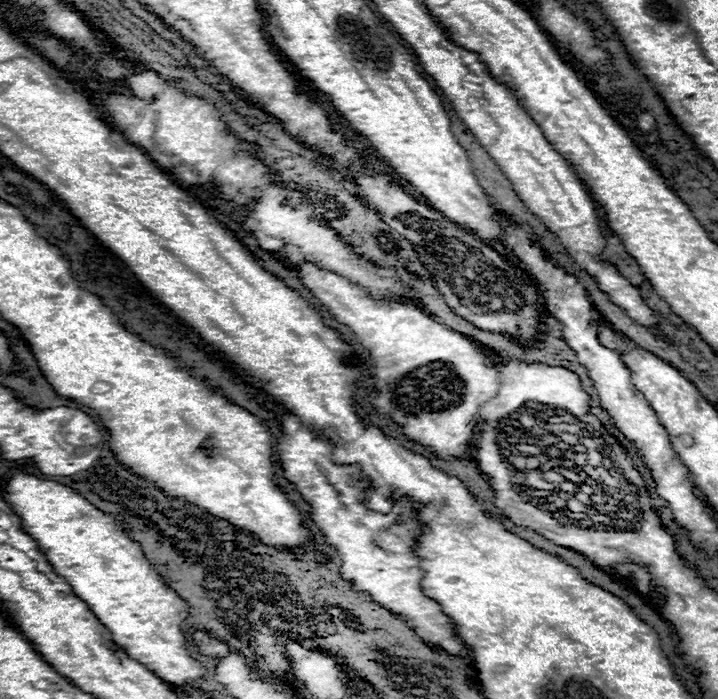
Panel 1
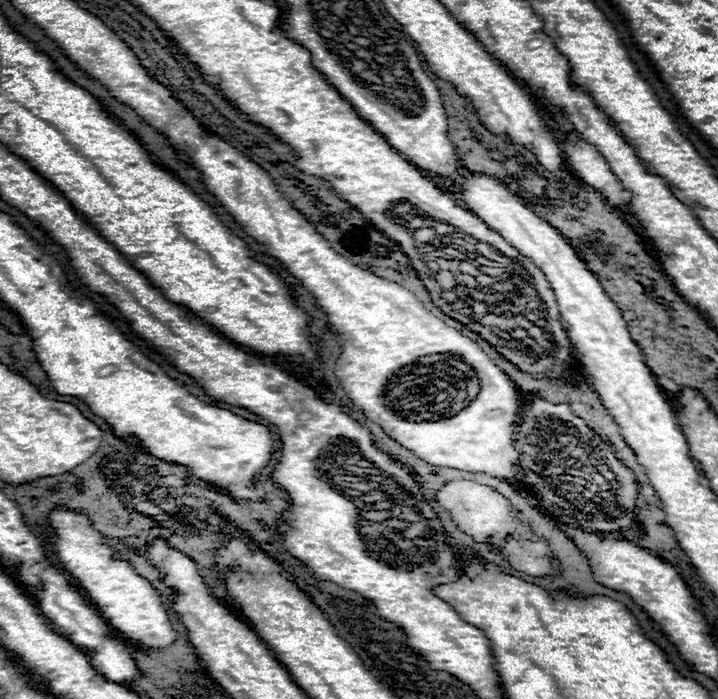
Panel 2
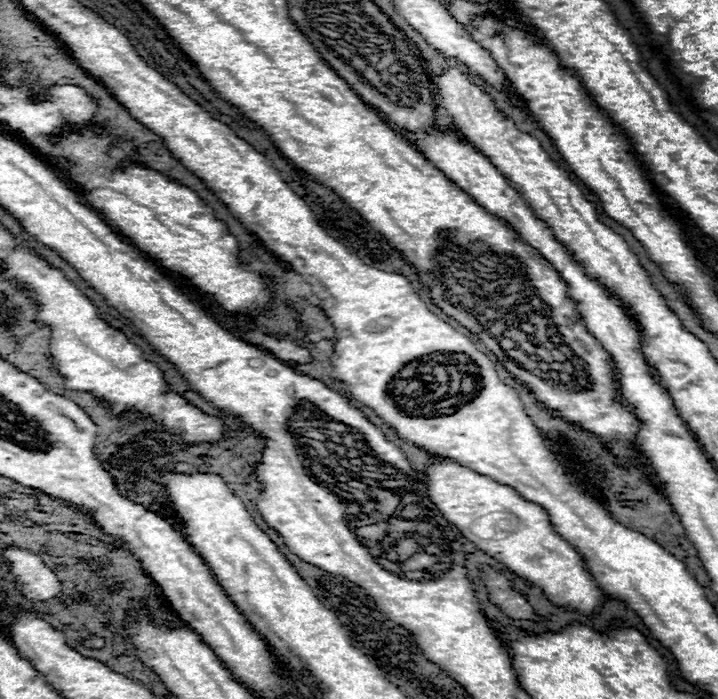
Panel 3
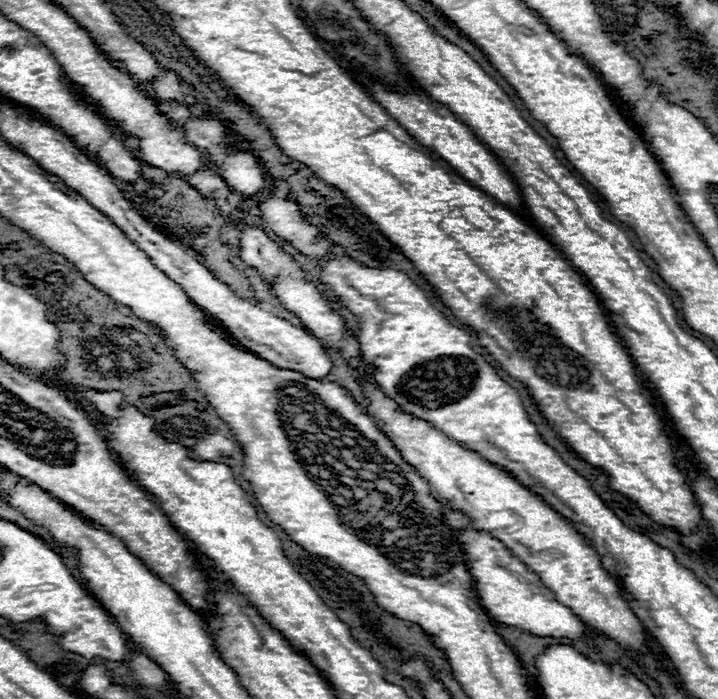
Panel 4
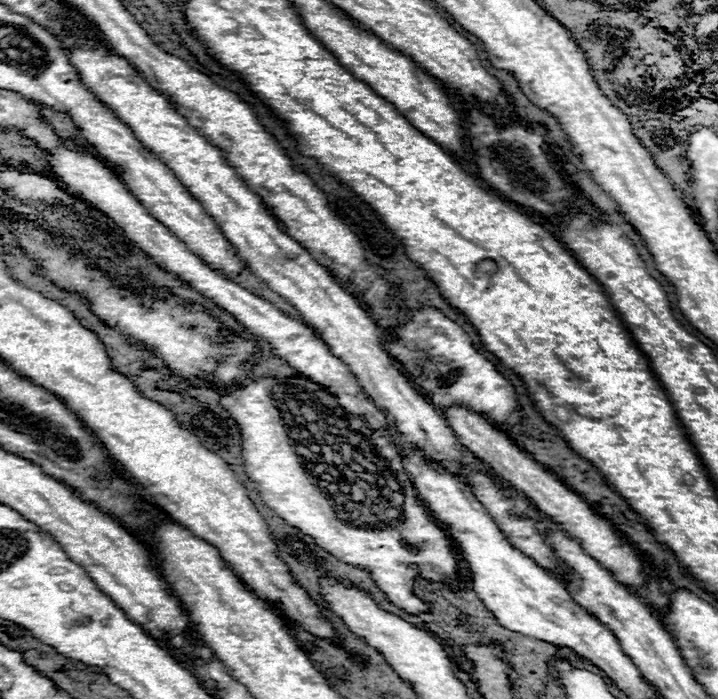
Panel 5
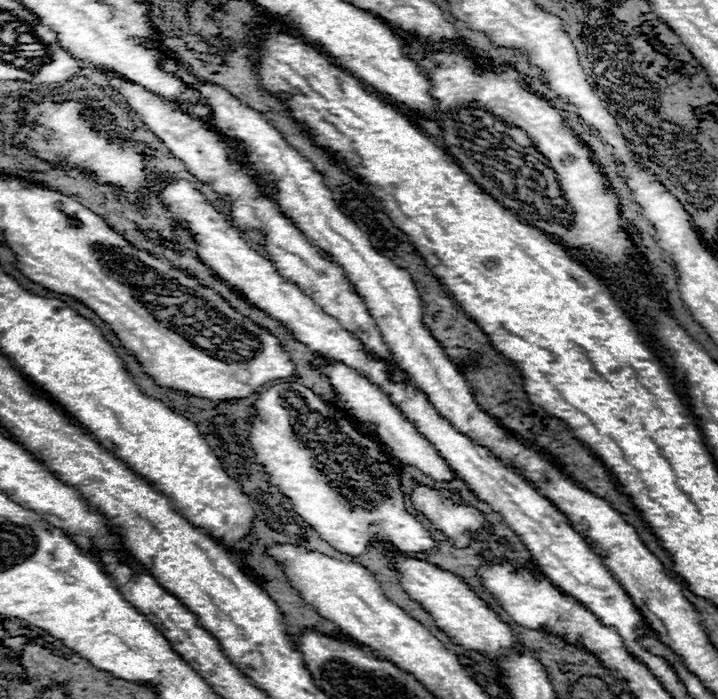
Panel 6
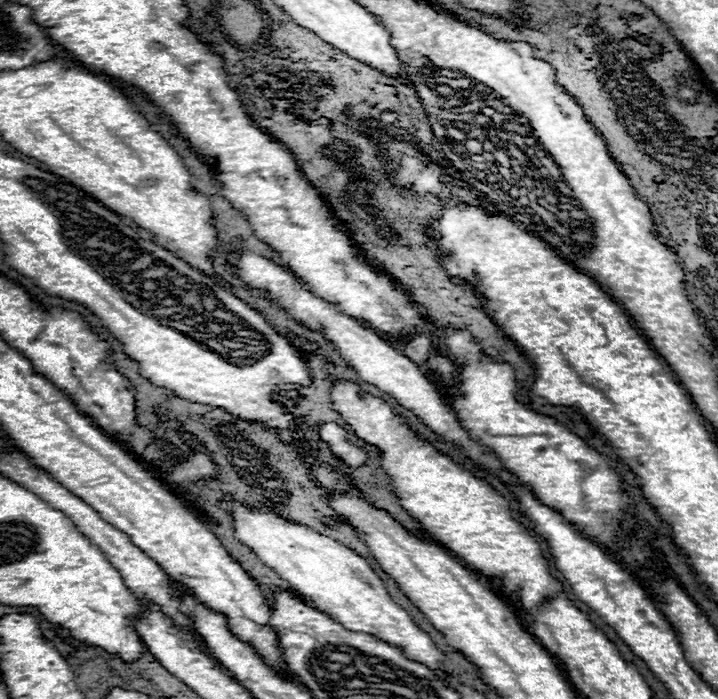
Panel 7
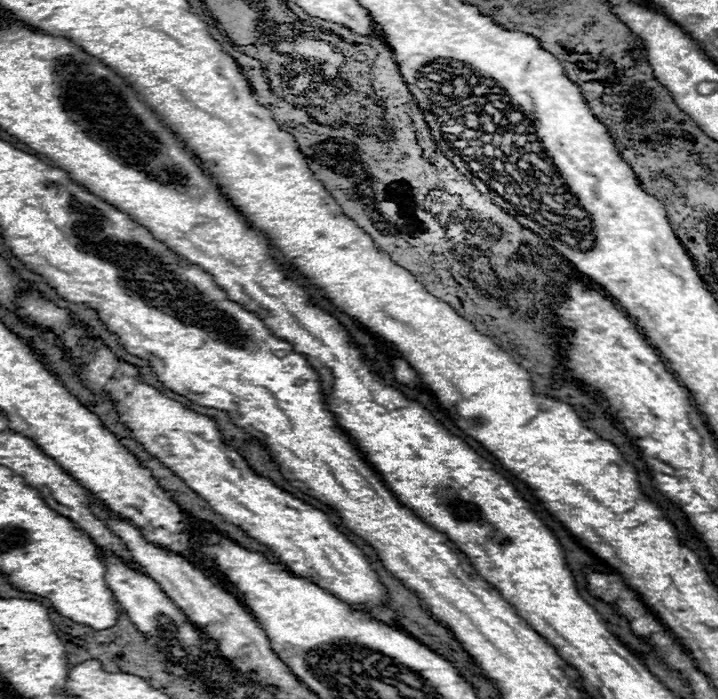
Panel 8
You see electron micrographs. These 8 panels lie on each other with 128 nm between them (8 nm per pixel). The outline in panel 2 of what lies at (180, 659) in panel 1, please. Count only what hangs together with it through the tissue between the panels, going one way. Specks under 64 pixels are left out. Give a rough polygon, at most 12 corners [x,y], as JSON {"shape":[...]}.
{"shape":[[58,508],[54,548],[118,632],[176,640],[152,584],[114,560],[88,516]]}

